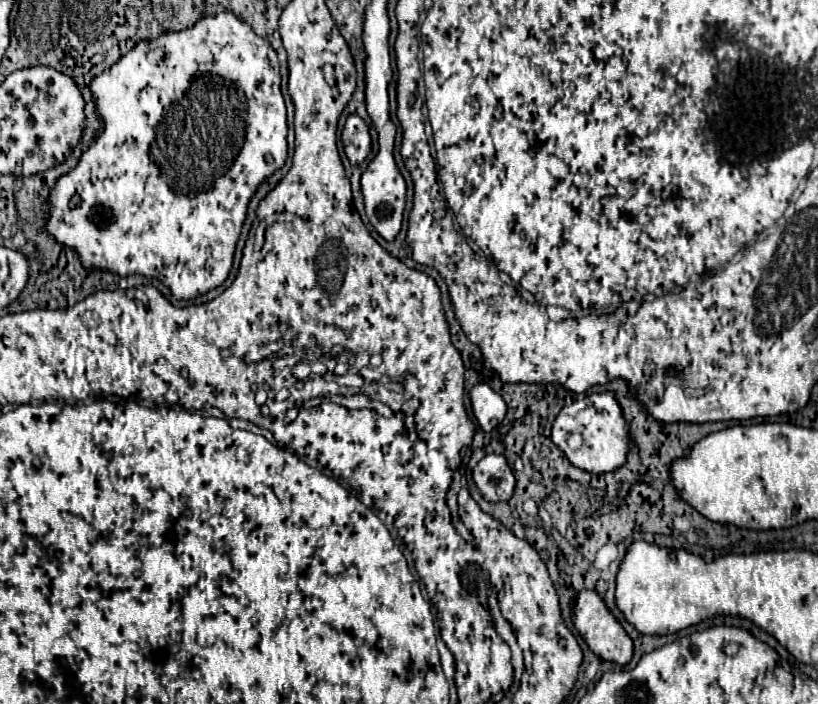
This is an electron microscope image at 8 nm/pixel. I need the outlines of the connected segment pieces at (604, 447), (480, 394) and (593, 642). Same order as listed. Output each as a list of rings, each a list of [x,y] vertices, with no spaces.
[[[612,391],[592,393],[584,399],[576,399],[572,405],[566,405],[552,425],[552,441],[566,453],[572,465],[590,473],[616,471],[620,465],[624,465],[632,445],[628,421],[624,419],[622,407]]]
[[[478,383],[470,391],[472,411],[484,431],[492,431],[494,423],[500,423],[506,415],[506,401],[488,383]]]
[[[580,591],[578,599],[576,599],[576,607],[574,607],[574,625],[578,629],[578,633],[584,637],[584,641],[588,643],[588,647],[604,661],[614,661],[618,665],[626,665],[632,659],[634,653],[634,645],[632,639],[628,637],[628,633],[624,631],[624,627],[616,621],[616,617],[610,613],[610,609],[606,607],[604,599],[596,593],[596,591]]]

